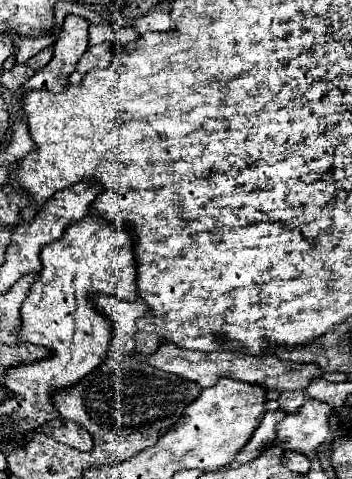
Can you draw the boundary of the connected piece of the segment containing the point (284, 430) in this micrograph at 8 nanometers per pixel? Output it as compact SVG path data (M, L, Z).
M309 398L297 414L287 414L277 424L277 444L283 450L297 450L315 456L319 444L329 438L329 418L335 408L317 398Z

